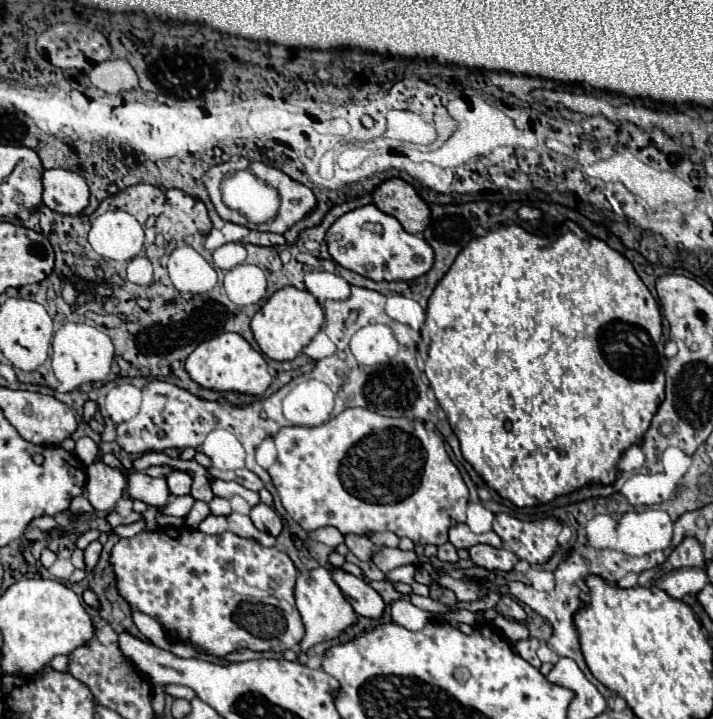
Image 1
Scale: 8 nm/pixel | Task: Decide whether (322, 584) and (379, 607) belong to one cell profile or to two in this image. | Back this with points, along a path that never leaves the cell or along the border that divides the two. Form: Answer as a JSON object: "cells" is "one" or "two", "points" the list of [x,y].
{"cells":"two","points":[[330,572],[333,581],[337,583],[339,589],[347,598],[347,601],[351,603],[358,616]]}

